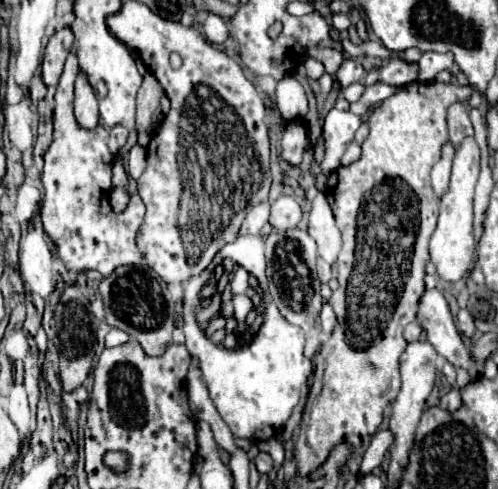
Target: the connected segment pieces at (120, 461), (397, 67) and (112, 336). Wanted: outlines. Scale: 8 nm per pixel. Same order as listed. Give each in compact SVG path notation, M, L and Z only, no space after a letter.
M108 451L104 455L104 463L106 463L106 467L110 467L116 473L126 471L128 469L128 453L124 453L124 451Z
M394 57L394 59L390 59L388 65L372 69L362 79L362 85L370 87L372 83L388 83L388 85L394 85L394 87L404 87L404 85L408 85L416 79L418 79L418 65L416 63L406 63L398 57Z
M110 329L110 333L106 335L106 347L116 347L116 345L122 345L122 343L126 343L130 337L124 333L124 331L120 331L120 329Z

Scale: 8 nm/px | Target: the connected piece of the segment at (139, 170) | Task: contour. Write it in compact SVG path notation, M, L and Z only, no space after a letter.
M136 144L133 146L127 156L127 169L128 174L137 180L144 172L147 164L147 151L146 148Z

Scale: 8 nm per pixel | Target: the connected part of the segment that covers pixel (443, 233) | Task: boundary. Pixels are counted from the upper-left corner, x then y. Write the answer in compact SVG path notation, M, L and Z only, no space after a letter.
M468 137L456 149L450 173L448 191L440 199L440 217L438 227L430 239L430 257L438 269L438 275L444 281L460 281L468 269L472 267L474 259L474 229L472 229L472 203L474 203L474 187L480 175L480 149L474 137Z

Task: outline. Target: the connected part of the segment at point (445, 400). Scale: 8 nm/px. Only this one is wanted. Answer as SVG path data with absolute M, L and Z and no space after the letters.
M452 387L452 389L454 389L454 391L448 391L448 393L444 393L444 395L440 397L440 407L446 409L446 411L456 411L456 409L462 405L458 387Z

